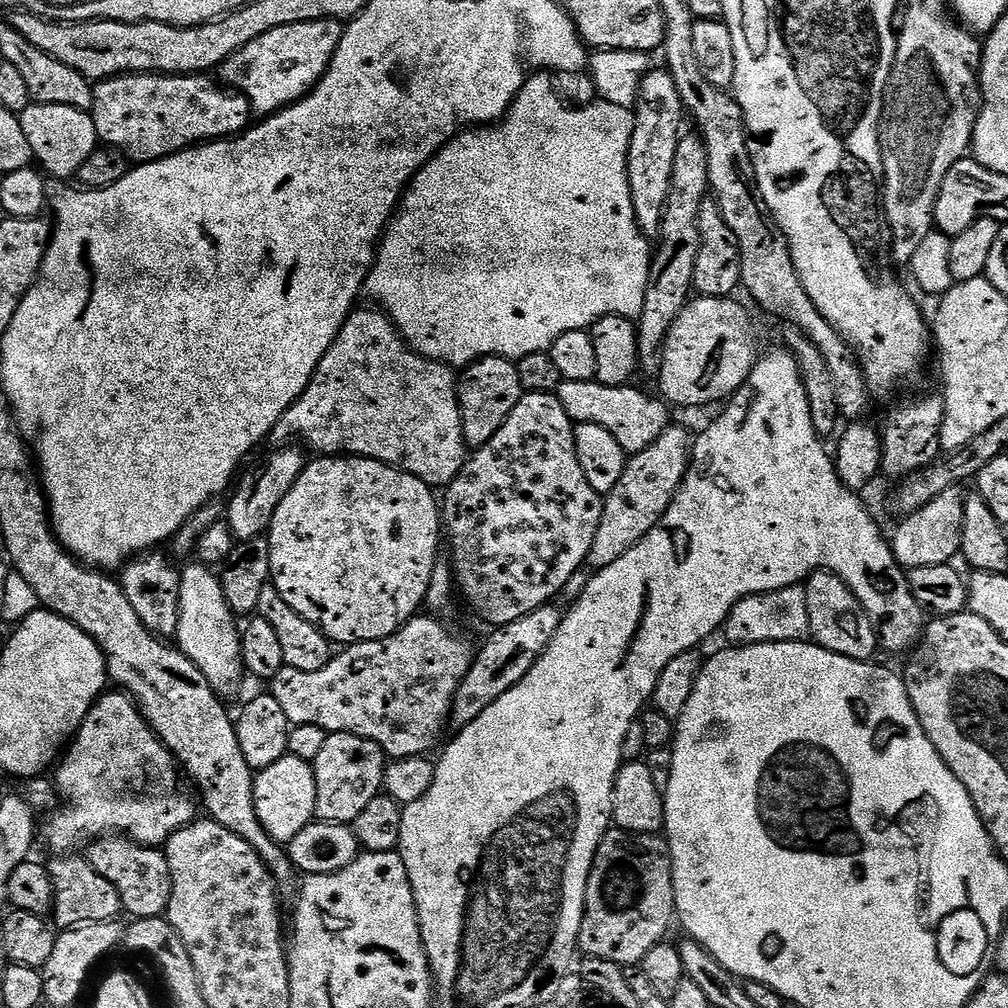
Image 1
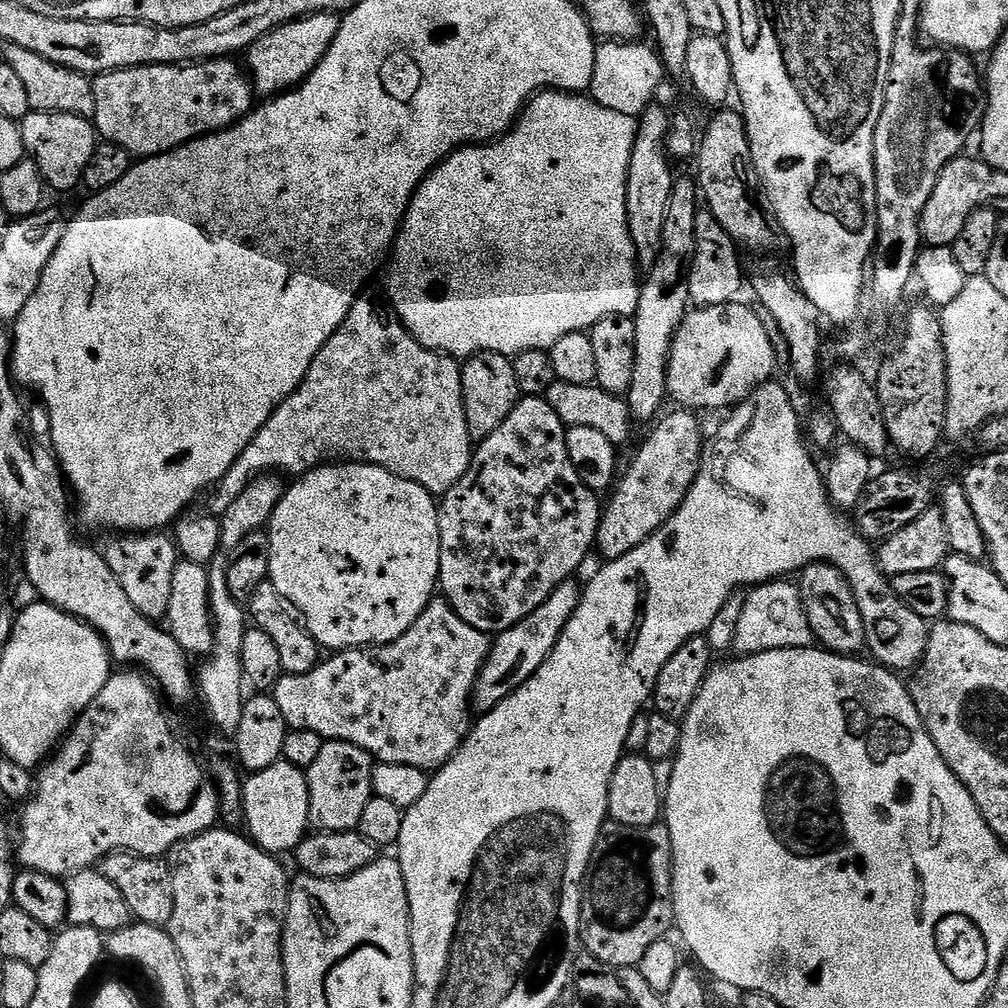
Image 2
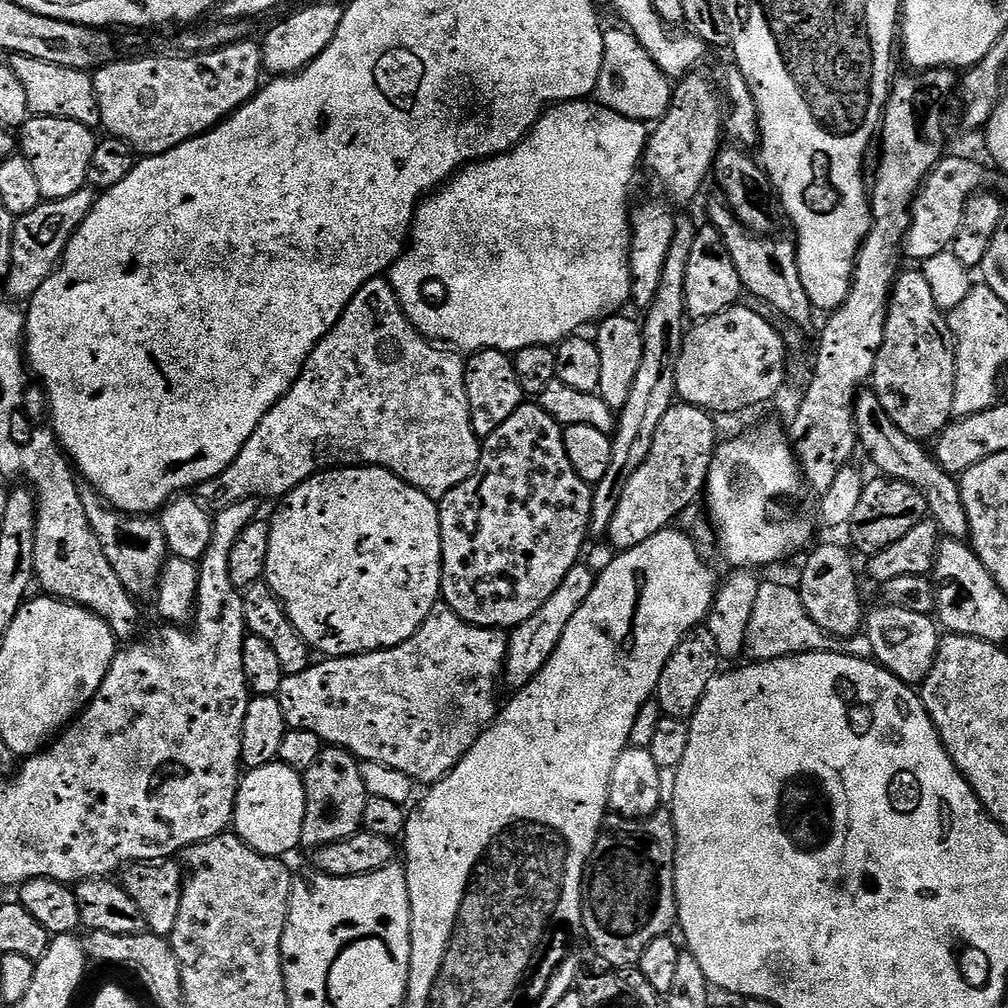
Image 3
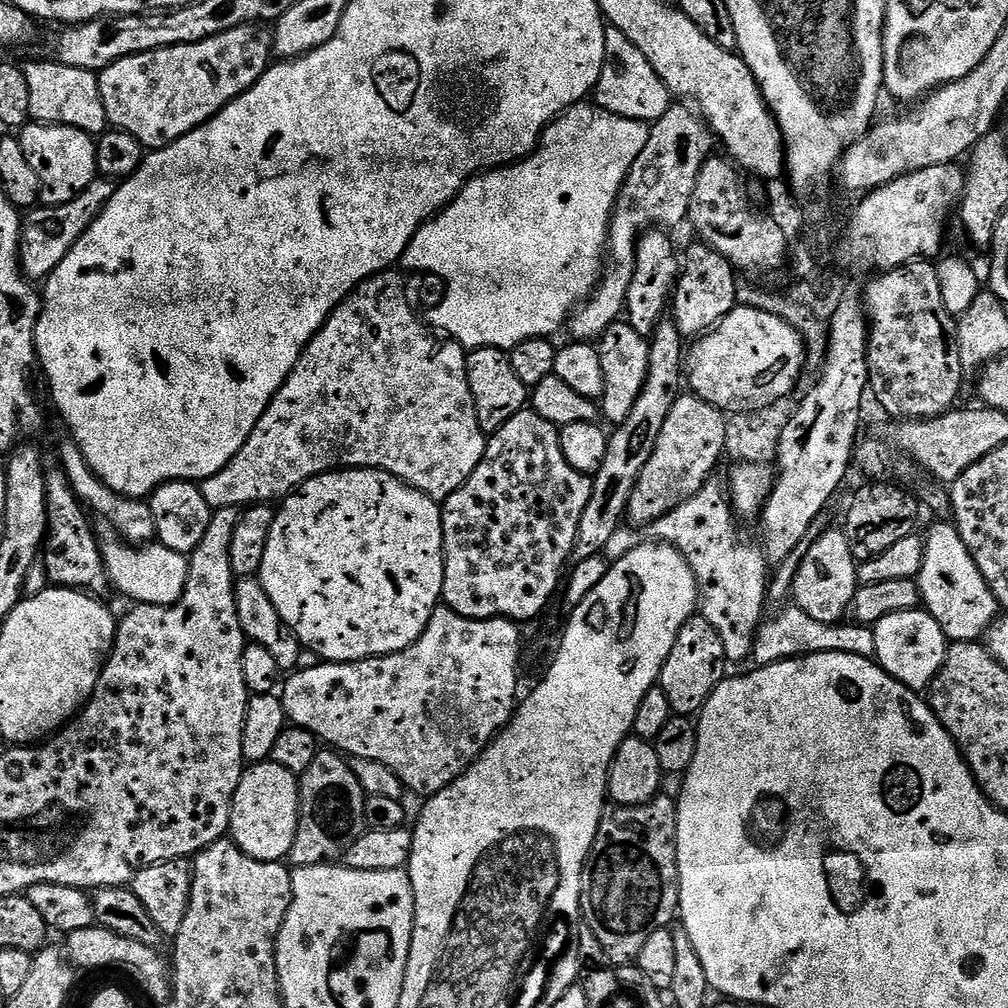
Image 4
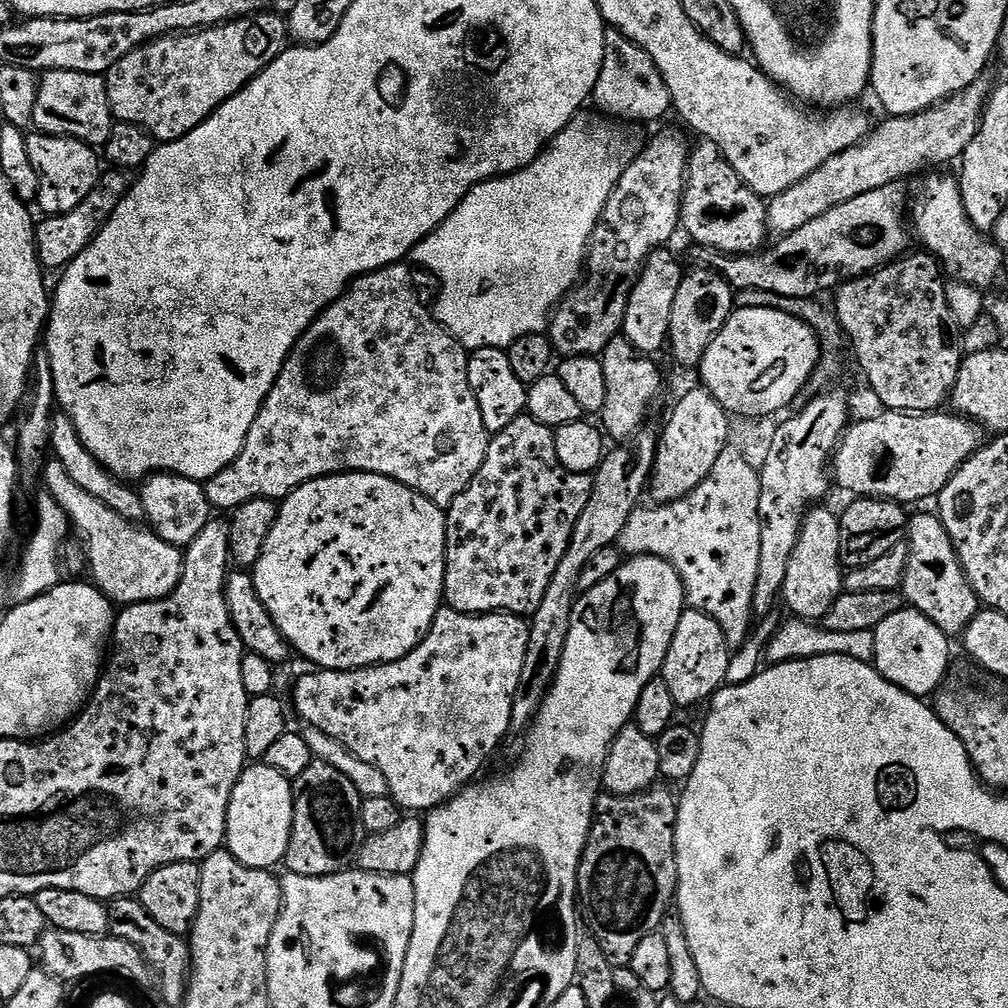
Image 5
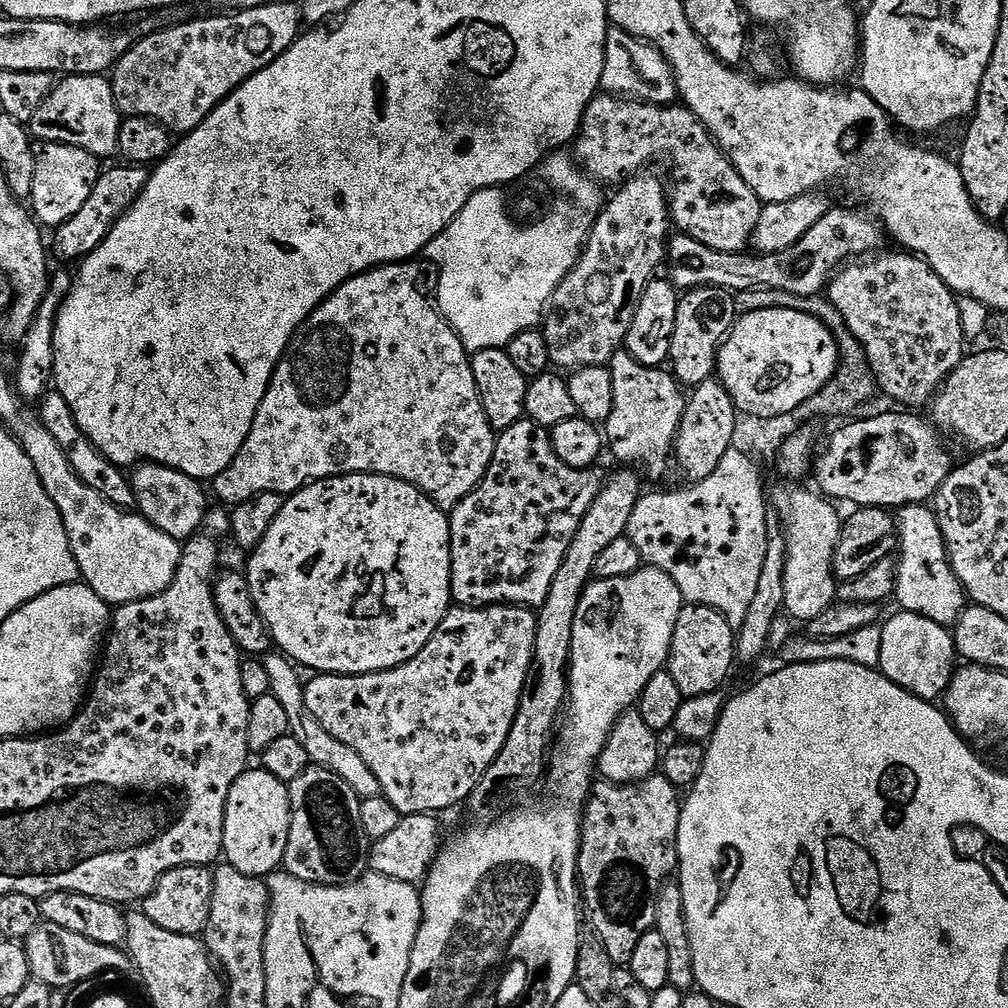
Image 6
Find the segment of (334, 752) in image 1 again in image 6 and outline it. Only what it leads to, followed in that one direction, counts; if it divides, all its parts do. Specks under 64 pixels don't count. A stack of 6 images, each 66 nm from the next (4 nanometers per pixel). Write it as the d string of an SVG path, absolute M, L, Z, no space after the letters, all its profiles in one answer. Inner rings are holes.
M309 766L288 785L288 797L292 817L283 871L322 886L349 884L369 871L370 842L362 830L361 799L349 784L330 770Z

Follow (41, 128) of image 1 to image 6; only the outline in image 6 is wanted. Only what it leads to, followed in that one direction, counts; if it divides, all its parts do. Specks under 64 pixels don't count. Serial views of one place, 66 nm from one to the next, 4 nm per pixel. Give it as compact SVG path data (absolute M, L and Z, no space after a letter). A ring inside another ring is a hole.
M49 140L37 143L34 147L34 190L30 201L33 217L48 230L74 218L74 214L82 210L86 198L90 198L90 190L94 190L101 171L101 161L78 146Z

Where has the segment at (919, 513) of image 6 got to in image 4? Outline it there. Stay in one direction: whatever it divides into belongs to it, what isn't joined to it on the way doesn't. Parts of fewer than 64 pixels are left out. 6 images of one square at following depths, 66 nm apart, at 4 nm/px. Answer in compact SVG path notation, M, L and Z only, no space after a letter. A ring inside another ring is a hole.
M936 522L928 536L923 537L923 542L922 568L920 575L915 577L923 607L934 618L934 622L942 626L949 641L979 641L997 620L1001 606L994 598L986 578L982 578L970 550L966 550L955 523Z

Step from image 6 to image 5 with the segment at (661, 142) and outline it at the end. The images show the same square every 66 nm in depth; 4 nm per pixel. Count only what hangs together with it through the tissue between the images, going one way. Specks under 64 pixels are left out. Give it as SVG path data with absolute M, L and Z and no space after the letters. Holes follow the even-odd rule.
M700 142L697 148L695 145L691 149L684 201L680 204L680 222L693 245L711 248L717 254L746 256L761 251L766 244L764 239L770 236L767 203L744 185L718 146L707 142Z

